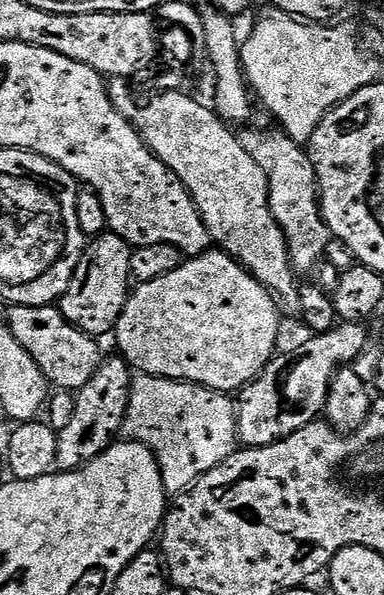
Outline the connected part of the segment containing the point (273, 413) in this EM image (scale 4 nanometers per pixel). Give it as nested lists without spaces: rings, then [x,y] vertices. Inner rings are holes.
[[[340,321],[324,334],[309,336],[289,353],[273,356],[268,366],[238,393],[236,431],[245,446],[255,447],[278,443],[284,437],[302,431],[323,414],[328,388],[339,369],[351,366],[368,345],[367,324],[358,321]]]

